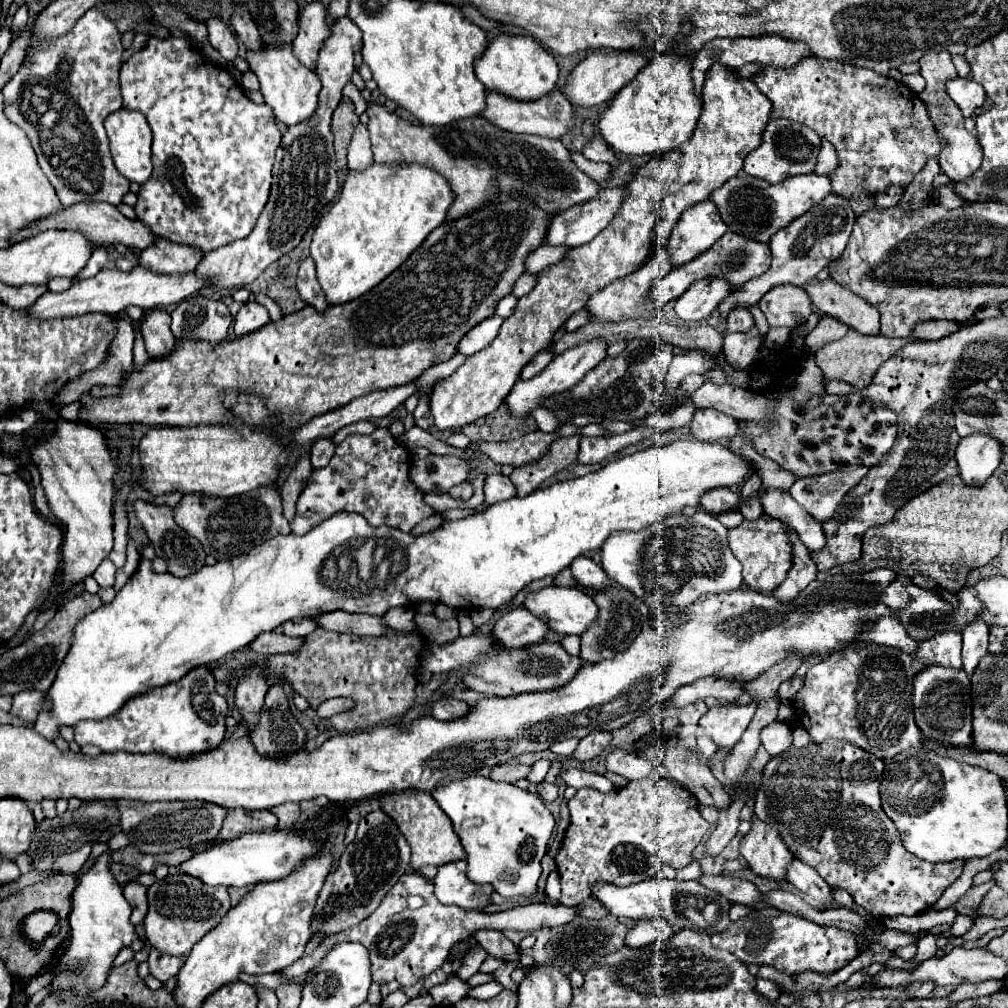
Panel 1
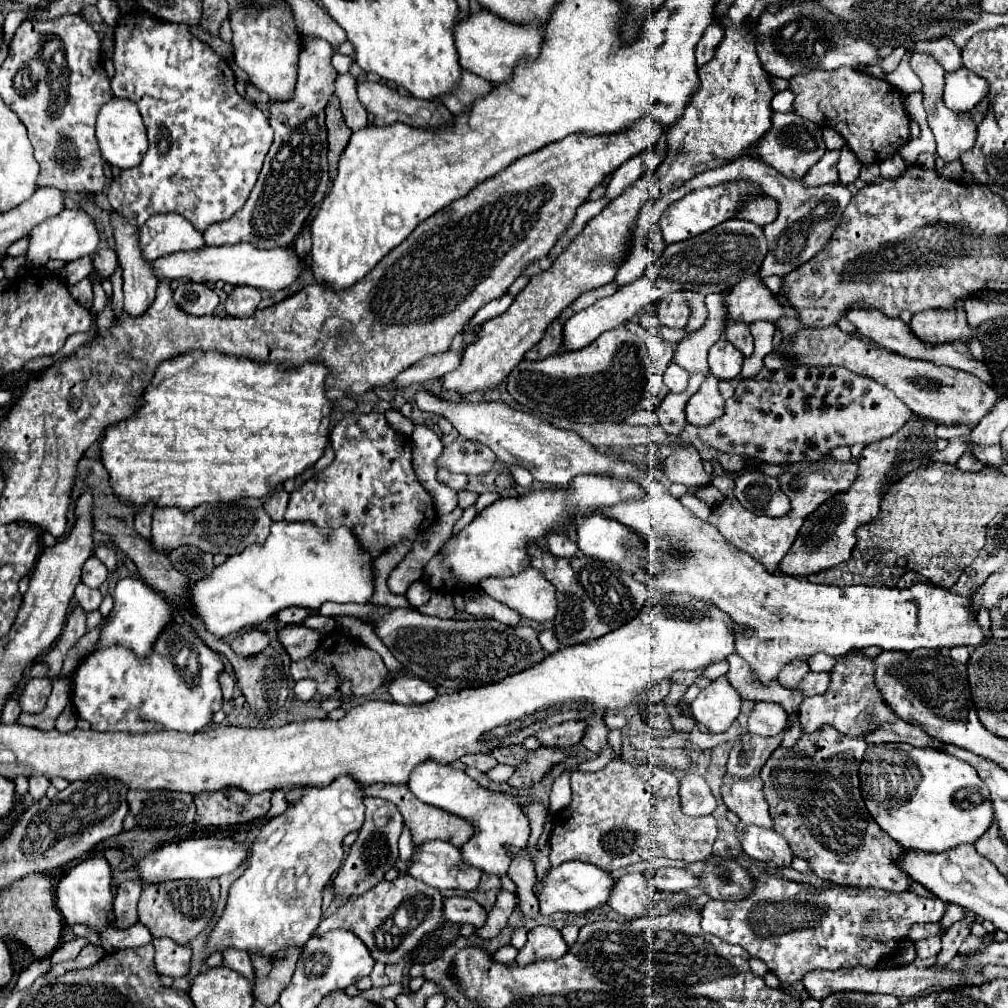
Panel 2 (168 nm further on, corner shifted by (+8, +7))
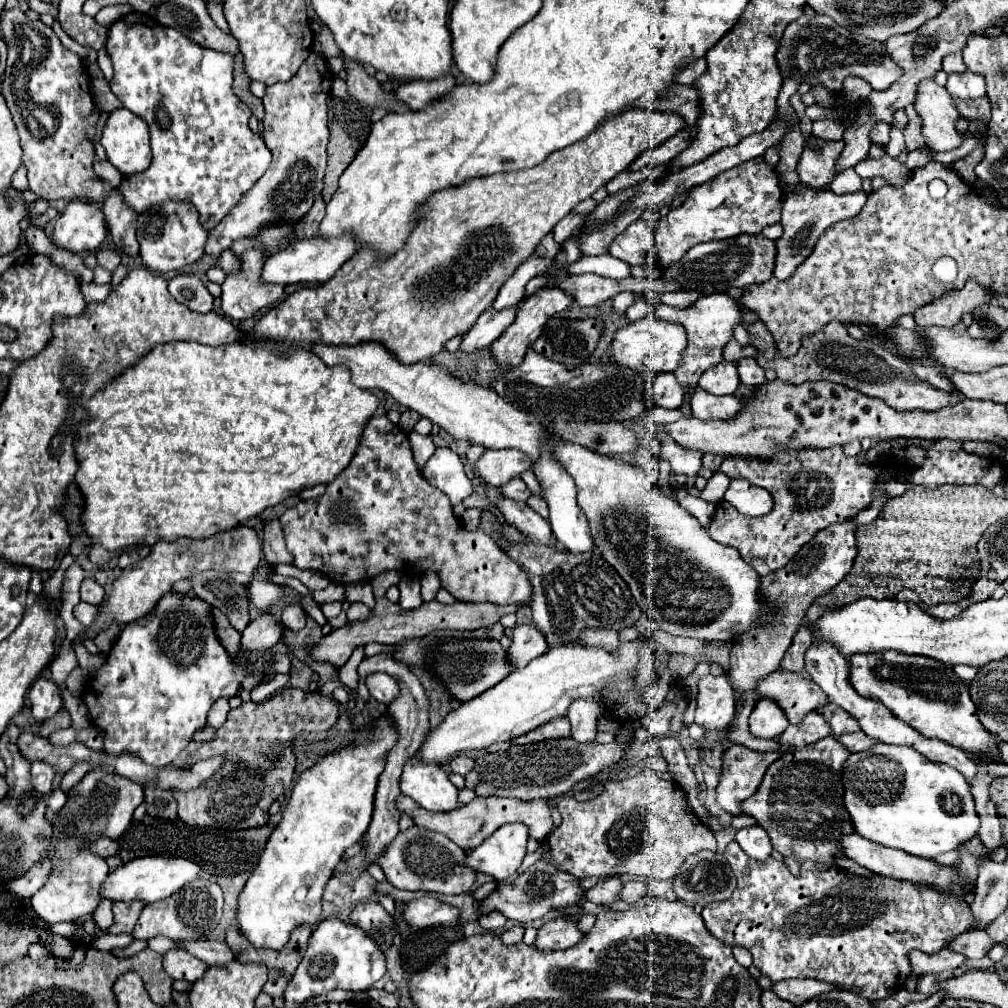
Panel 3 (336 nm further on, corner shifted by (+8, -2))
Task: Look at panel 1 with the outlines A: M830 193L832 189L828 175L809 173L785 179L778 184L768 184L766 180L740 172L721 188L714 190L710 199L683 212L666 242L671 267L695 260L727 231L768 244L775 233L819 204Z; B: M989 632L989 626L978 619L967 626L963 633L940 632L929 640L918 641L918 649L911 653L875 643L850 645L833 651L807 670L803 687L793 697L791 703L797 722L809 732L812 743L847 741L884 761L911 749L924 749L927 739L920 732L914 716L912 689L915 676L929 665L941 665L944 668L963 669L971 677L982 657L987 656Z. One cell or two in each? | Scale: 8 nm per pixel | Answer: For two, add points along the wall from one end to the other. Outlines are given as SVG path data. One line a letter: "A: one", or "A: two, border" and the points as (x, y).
A: two, border (710, 198), (718, 211), (718, 216), (728, 230)
B: two, border (961, 633), (961, 651), (962, 668)

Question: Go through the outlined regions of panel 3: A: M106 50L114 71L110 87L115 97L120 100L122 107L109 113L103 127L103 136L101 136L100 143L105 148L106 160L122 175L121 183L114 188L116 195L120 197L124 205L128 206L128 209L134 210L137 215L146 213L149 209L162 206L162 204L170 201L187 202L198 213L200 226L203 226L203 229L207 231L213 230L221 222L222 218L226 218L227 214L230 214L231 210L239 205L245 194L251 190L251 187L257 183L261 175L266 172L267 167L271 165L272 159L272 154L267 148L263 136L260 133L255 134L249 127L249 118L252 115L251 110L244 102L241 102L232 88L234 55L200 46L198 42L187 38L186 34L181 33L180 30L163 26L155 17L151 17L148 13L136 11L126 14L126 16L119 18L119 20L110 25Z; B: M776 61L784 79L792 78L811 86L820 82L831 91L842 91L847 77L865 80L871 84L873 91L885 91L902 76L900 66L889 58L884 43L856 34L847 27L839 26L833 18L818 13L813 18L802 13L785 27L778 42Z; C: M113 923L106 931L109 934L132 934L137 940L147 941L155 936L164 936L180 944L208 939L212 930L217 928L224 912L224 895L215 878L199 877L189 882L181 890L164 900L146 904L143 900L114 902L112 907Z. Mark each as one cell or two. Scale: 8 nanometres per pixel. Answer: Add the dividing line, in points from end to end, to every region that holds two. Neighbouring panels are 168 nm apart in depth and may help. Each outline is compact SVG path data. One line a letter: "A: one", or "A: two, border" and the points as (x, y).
A: two, border (122, 107), (136, 113), (147, 124), (151, 151), (151, 159), (143, 171), (122, 175)
B: one
C: two, border (145, 902), (134, 924), (132, 933)

